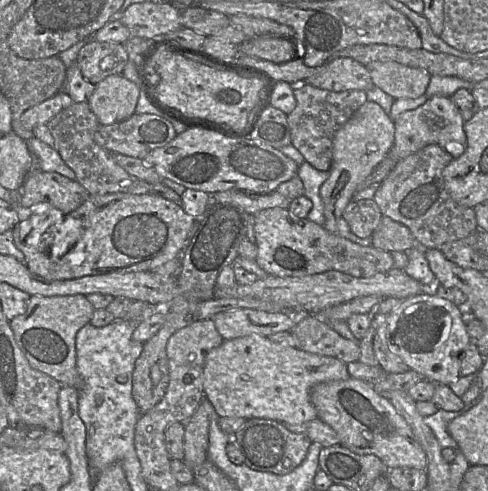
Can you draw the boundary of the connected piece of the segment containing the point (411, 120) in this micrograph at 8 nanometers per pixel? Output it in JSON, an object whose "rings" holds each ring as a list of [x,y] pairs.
{"rings":[[[435,95],[416,109],[401,113],[393,122],[394,143],[388,156],[396,163],[429,144],[437,144],[447,153],[450,149],[458,149],[458,156],[464,152],[467,146],[464,131],[465,121],[451,97]]]}

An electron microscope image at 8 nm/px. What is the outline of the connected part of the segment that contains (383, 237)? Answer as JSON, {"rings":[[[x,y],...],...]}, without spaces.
{"rings":[[[384,215],[373,232],[371,240],[372,247],[387,252],[406,252],[417,244],[406,226]]]}

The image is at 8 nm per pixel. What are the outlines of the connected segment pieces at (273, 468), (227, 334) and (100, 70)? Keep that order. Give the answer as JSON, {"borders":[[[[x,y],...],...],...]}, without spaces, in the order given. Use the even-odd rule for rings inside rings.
{"borders":[[[[265,418],[245,420],[231,437],[244,457],[244,464],[249,468],[279,475],[287,474],[299,466],[305,459],[312,443],[304,433],[289,431],[284,424]]],[[[250,308],[220,312],[212,320],[224,341],[250,334],[268,337],[277,332],[291,331],[296,324],[292,313],[271,313]]],[[[92,40],[79,51],[76,63],[86,81],[96,85],[111,75],[121,75],[128,63],[123,44]]]]}

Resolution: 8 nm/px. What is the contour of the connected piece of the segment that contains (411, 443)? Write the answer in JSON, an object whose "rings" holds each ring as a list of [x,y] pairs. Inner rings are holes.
{"rings":[[[350,376],[346,380],[317,383],[310,388],[309,396],[318,419],[337,433],[341,445],[357,454],[377,456],[388,469],[426,469],[426,453],[410,425],[392,403],[377,393],[371,384]]]}

